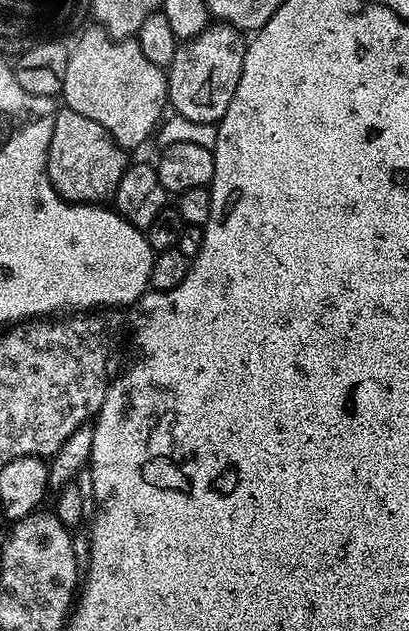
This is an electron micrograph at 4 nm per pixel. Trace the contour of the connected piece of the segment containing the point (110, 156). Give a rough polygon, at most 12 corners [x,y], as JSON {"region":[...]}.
{"region":[[54,119],[48,178],[65,201],[104,203],[130,161],[94,119]]}

